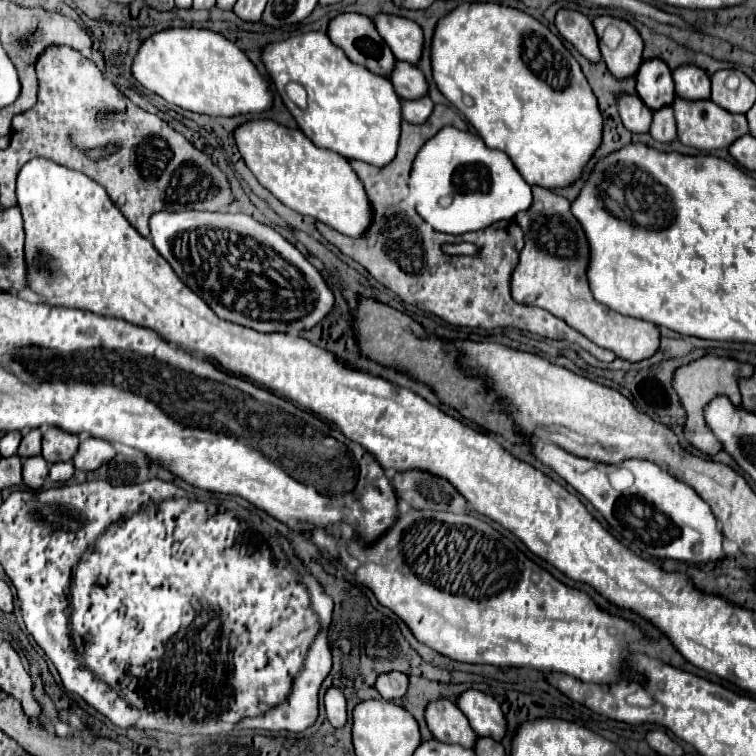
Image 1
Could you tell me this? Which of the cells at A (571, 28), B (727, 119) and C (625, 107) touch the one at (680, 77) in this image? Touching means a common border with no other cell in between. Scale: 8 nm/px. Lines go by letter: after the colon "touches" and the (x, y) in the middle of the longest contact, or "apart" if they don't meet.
A: apart
B: touches (691, 99)
C: apart

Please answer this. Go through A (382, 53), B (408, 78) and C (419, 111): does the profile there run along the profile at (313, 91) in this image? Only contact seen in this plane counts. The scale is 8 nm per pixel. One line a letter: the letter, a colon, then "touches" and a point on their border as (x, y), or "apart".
A: touches (353, 61)
B: touches (393, 88)
C: touches (400, 109)

